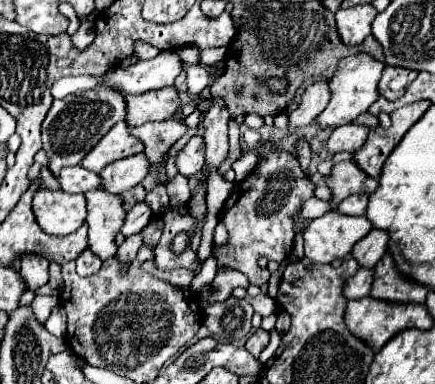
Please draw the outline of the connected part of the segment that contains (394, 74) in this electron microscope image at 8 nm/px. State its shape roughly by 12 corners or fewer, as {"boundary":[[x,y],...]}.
{"boundary":[[390,67],[382,71],[378,91],[388,101],[402,97],[418,71]]}

